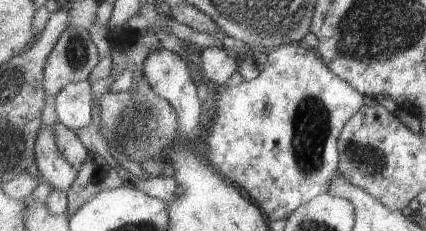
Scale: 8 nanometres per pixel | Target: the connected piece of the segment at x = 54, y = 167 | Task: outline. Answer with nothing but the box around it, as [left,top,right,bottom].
[35,126,79,194]

